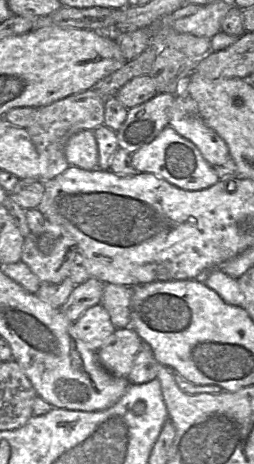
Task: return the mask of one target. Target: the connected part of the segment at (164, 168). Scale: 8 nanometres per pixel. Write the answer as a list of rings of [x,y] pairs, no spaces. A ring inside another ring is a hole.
[[[167,125],[150,143],[131,154],[133,167],[140,173],[152,173],[170,184],[187,191],[203,190],[219,181],[214,168],[199,149]]]

